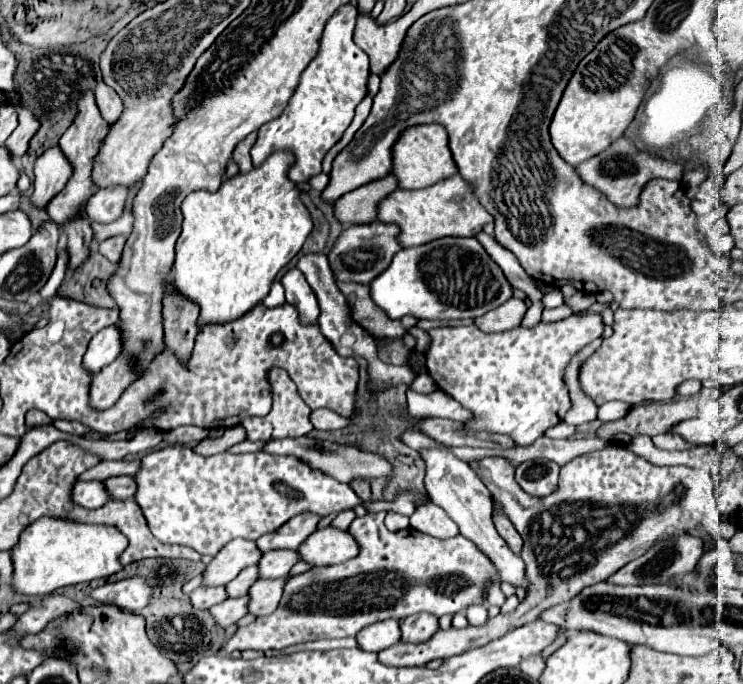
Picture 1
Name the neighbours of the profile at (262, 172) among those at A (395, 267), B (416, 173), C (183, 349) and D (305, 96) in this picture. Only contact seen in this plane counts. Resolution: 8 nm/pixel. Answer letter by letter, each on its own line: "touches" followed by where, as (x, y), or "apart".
A: apart
B: apart
C: touches (192, 304)
D: touches (288, 165)

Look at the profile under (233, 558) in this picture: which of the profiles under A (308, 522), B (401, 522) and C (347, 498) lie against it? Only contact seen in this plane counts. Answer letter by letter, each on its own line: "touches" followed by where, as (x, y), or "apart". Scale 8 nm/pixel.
A: touches (257, 548)
B: apart
C: touches (231, 540)

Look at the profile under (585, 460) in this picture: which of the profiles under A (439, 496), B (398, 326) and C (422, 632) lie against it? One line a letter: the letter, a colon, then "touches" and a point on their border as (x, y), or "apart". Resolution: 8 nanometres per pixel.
A: touches (481, 480)
B: apart
C: touches (418, 643)

